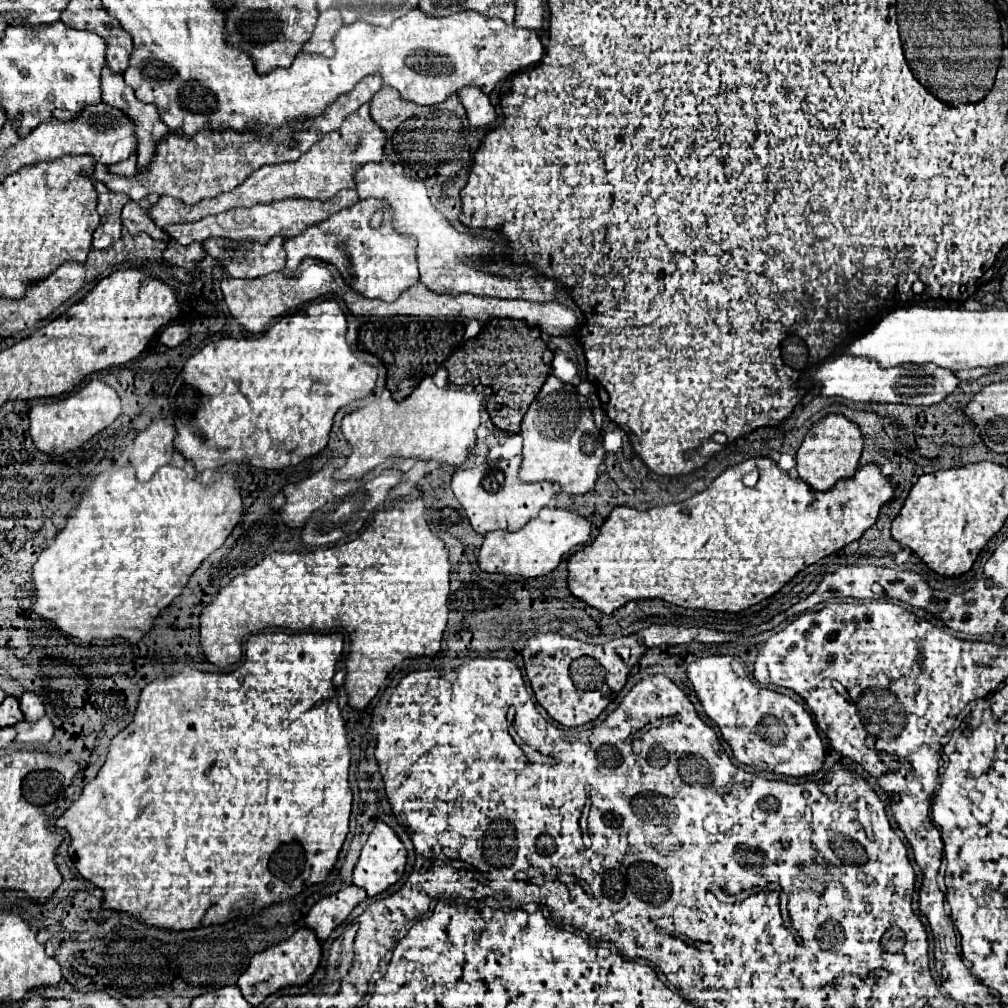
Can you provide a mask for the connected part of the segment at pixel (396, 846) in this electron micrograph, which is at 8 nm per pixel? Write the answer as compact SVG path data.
M377 821L377 825L373 827L373 831L371 831L363 851L361 851L359 863L353 871L353 883L357 887L363 887L369 897L375 897L375 895L383 893L385 889L389 889L391 885L395 885L401 879L401 875L405 873L405 863L407 863L405 845L399 841L399 837L385 823Z

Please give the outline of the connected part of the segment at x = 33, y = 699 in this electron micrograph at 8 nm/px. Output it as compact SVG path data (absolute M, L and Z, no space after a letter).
M29 691L23 693L19 703L21 703L21 711L25 715L25 721L39 721L39 717L45 715L43 703L41 703L41 699L35 693L29 693Z

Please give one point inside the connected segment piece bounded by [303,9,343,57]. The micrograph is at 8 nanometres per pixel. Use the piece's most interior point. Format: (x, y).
(321, 41)

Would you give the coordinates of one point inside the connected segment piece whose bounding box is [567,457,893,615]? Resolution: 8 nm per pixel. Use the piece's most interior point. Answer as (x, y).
(727, 548)

